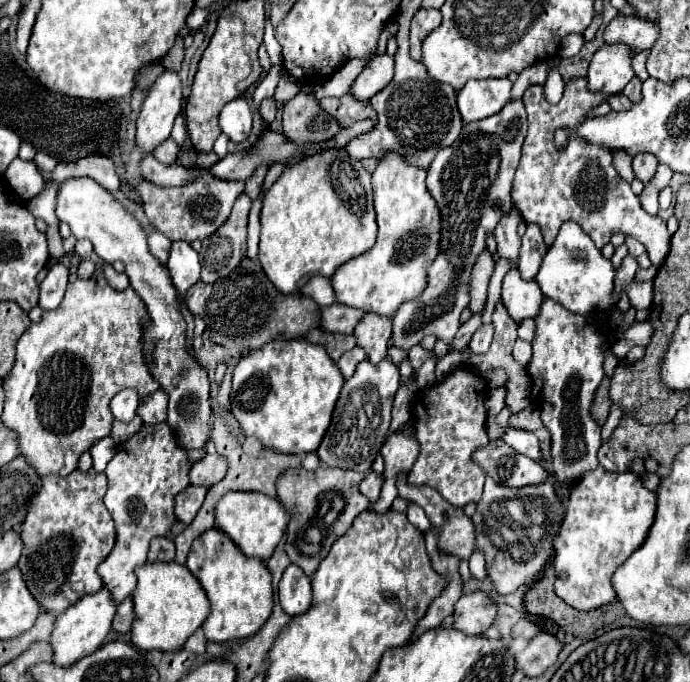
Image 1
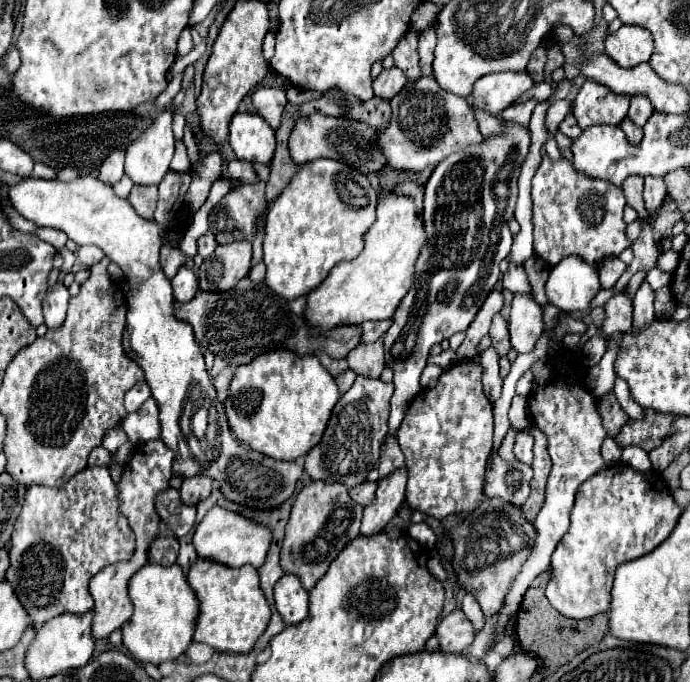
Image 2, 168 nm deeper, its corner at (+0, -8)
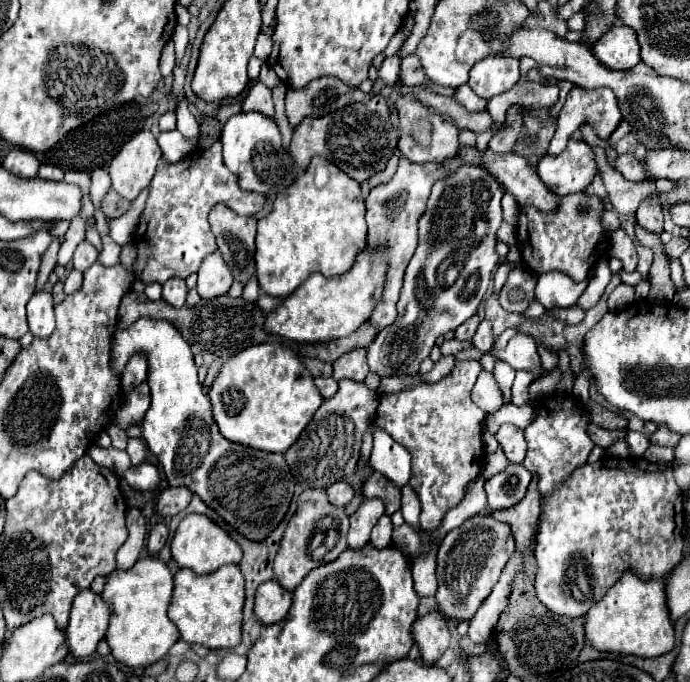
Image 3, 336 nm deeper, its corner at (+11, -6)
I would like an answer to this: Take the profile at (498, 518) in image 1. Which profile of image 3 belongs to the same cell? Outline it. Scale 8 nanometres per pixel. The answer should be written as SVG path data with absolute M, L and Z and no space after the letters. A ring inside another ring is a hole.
M474 515L464 521L458 529L446 533L438 547L436 557L436 603L444 619L470 621L480 603L490 595L492 587L498 583L498 577L514 553L514 537L508 525L496 521L492 515Z

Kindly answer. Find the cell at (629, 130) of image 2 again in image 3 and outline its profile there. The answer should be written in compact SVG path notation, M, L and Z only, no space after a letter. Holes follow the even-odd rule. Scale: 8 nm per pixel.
M632 155L618 157L616 159L616 171L620 171L628 181L634 181L634 183L644 183L650 179L650 175L644 171L642 163Z

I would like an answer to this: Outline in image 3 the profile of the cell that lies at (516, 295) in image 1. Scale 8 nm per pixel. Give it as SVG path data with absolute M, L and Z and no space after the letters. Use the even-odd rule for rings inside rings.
M516 333L510 341L506 349L492 353L496 359L502 359L506 363L510 363L514 369L520 371L530 371L536 377L542 375L544 367L538 355L538 347L536 341L530 335L524 333Z

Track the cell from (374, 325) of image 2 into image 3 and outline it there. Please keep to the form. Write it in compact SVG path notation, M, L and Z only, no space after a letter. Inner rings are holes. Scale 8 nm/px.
M400 157L398 163L398 171L396 175L388 181L382 183L378 187L374 187L370 191L370 195L366 197L366 221L368 221L368 245L370 249L378 249L378 247L386 247L388 249L388 271L386 271L386 285L382 291L382 297L370 317L372 325L384 329L388 325L394 323L398 311L396 311L396 301L400 297L400 289L402 289L402 279L404 279L404 271L416 251L416 243L418 243L418 219L420 215L424 215L426 211L426 203L428 203L428 195L432 191L432 183L446 179L450 175L448 169L444 169L442 165L434 165L434 163L424 163L424 165L416 165L410 163L408 159Z

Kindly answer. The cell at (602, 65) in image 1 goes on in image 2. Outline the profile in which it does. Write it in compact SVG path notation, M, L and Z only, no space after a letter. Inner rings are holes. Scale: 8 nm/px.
M587 79L581 87L575 105L575 119L581 129L607 123L607 125L619 125L629 109L629 99L619 93L611 93L611 89L599 85L597 81Z

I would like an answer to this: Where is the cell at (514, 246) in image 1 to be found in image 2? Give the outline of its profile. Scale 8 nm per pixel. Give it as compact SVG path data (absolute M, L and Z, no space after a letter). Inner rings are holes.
M509 261L509 269L503 273L503 287L511 293L531 293L523 265L515 265L513 261Z

